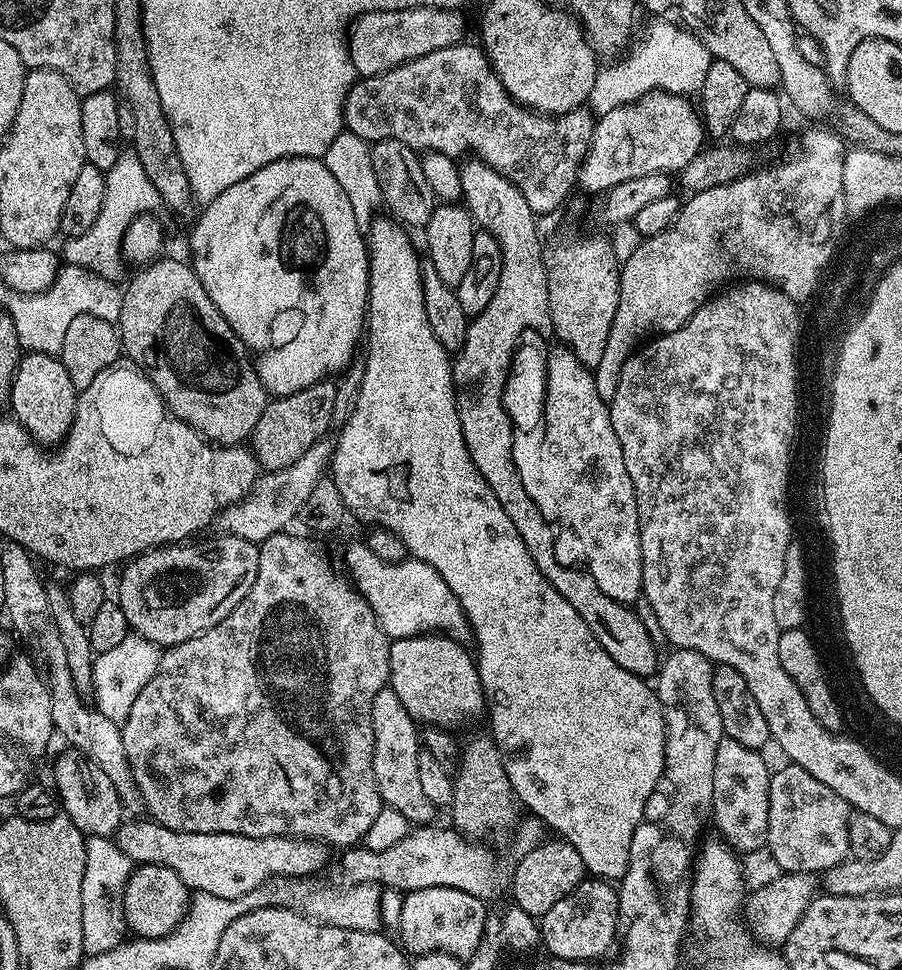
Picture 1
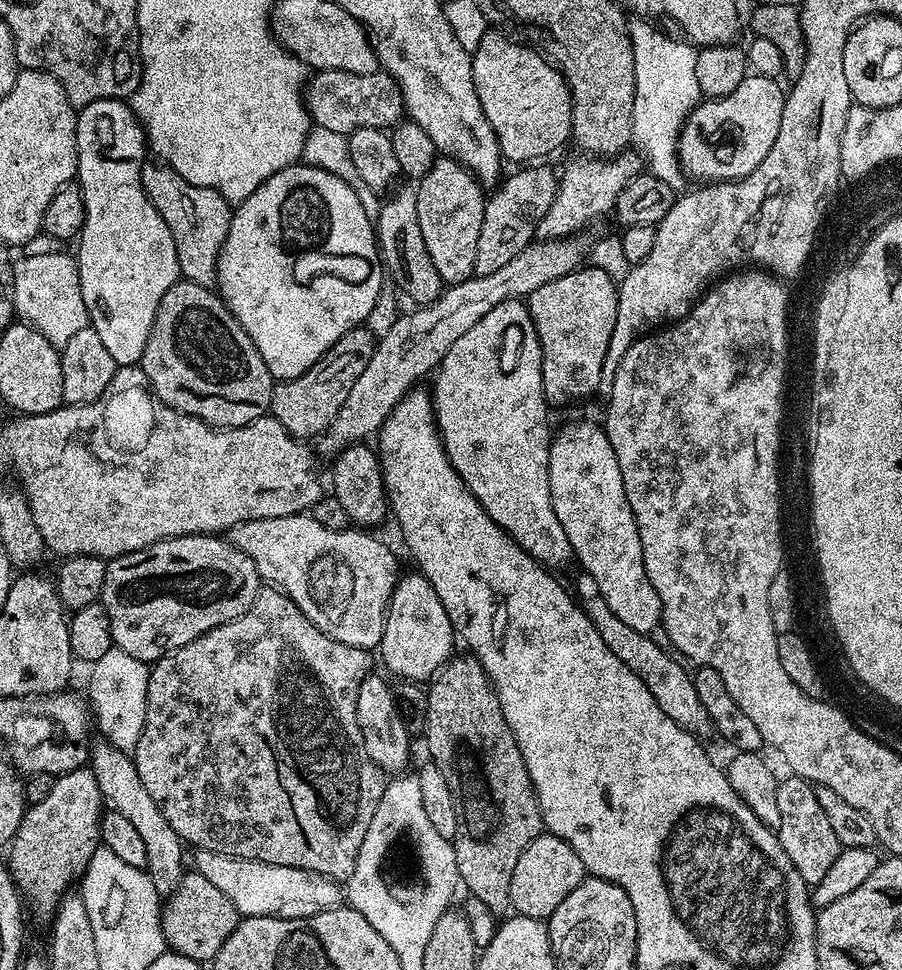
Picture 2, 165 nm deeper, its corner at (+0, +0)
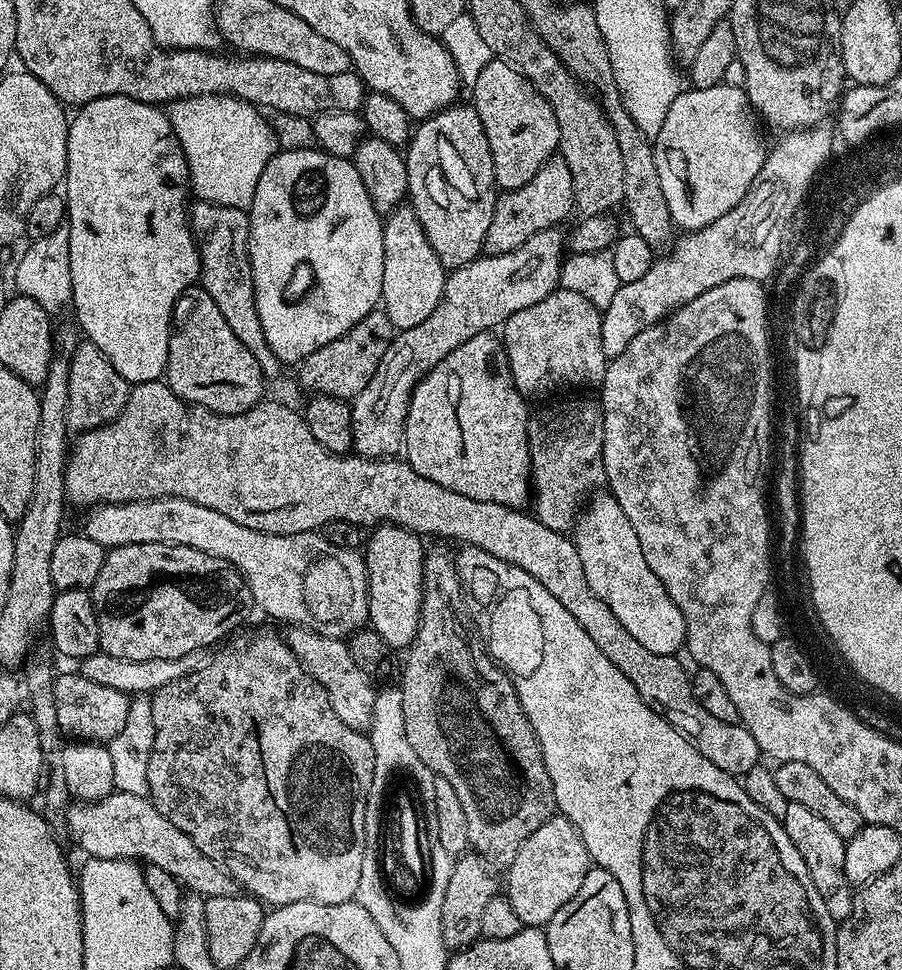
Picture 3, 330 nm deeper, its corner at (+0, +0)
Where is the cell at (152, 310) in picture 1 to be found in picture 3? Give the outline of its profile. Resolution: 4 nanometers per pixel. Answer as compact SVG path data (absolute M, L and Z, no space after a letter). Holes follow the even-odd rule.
M199 286L184 291L172 307L166 383L187 404L223 416L242 414L265 399L266 377L254 354L238 342L234 330L230 330L218 306L214 306L214 298Z

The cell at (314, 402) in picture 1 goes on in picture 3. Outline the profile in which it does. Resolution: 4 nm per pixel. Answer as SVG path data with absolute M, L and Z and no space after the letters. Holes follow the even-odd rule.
M374 310L370 314L366 314L366 318L362 318L362 322L358 322L349 332L342 334L342 338L322 346L322 350L310 354L303 360L298 368L301 386L308 391L308 394L337 396L340 400L351 401L362 390L366 390L366 382L370 382L370 378L374 378L374 370L378 370L378 362L382 362L382 354L386 354L393 335L394 329L385 311Z

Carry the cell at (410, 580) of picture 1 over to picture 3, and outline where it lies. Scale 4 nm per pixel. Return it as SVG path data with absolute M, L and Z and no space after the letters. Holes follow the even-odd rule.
M159 496L153 500L135 500L129 504L101 504L93 507L92 512L84 520L83 535L94 538L104 549L121 548L122 546L134 546L135 544L169 544L170 546L190 546L194 550L202 550L202 554L210 554L230 562L244 576L248 583L248 588L252 591L252 599L257 609L261 608L268 616L273 616L276 620L285 620L285 625L310 628L312 631L323 636L335 636L337 638L348 638L361 631L368 624L368 567L364 565L364 557L355 548L343 548L334 546L324 539L319 531L303 532L302 534L266 534L265 532L255 532L250 530L250 526L241 526L239 522L234 522L231 518L226 518L226 514L218 514L218 510L210 510L210 506L198 506L198 502L190 502L186 498L177 496Z

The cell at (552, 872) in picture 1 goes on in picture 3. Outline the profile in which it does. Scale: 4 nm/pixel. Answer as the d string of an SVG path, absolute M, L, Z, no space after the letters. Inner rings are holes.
M554 814L530 838L522 842L522 850L514 854L514 862L506 869L508 889L506 895L510 906L514 906L521 925L543 929L578 894L582 878L586 878L590 867L588 851L578 830L564 816Z

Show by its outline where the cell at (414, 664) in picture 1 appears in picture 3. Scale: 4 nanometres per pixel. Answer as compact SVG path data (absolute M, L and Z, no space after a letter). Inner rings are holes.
M381 524L371 532L372 537L367 537L362 548L364 565L368 567L368 624L388 643L389 649L407 650L418 634L426 544L416 533L393 524Z

